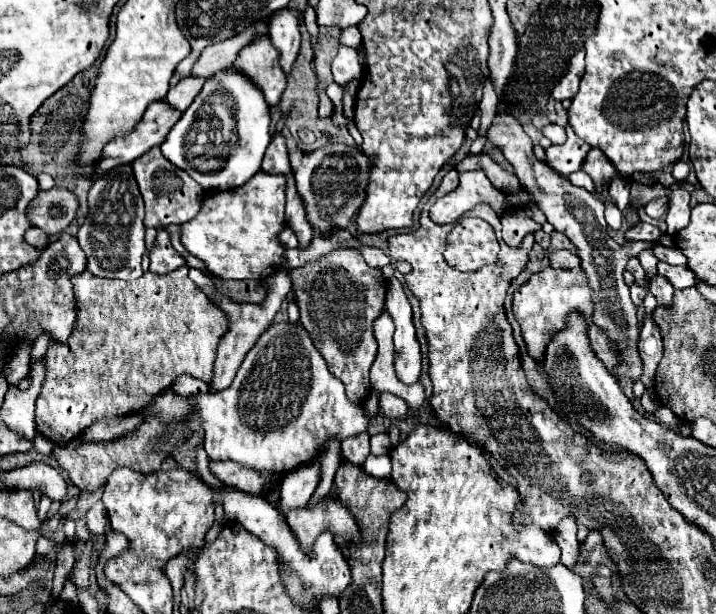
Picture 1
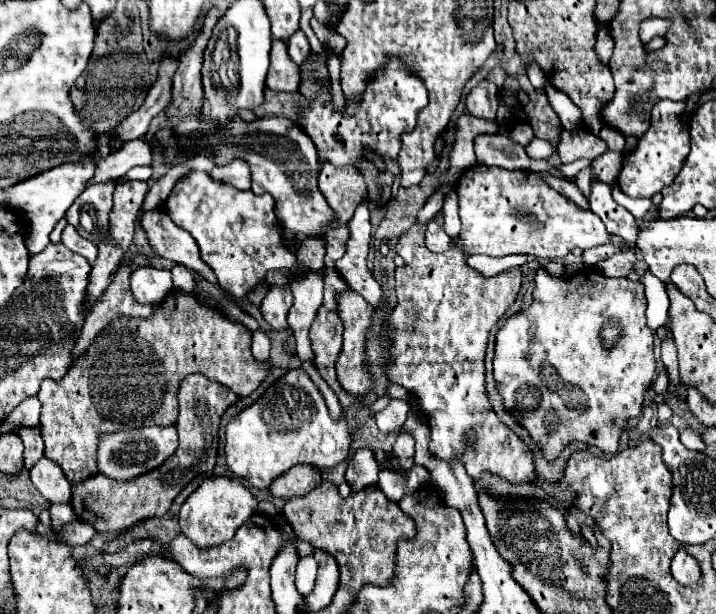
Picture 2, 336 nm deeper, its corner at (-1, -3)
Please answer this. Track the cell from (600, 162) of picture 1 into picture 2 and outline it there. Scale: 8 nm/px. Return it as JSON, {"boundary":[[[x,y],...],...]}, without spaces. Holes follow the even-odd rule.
{"boundary":[[[582,125],[576,133],[562,129],[560,135],[560,145],[558,145],[558,155],[562,159],[562,163],[570,163],[574,159],[596,159],[606,151],[606,143],[602,143],[602,139],[598,139],[596,135],[592,135],[590,131],[586,131],[586,127]]]}

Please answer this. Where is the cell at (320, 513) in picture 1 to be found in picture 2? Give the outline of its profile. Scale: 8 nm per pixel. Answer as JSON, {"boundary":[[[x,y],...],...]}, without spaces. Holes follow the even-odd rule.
{"boundary":[[[302,557],[296,567],[296,589],[298,593],[310,595],[310,589],[314,589],[316,581],[316,559],[314,557]]]}

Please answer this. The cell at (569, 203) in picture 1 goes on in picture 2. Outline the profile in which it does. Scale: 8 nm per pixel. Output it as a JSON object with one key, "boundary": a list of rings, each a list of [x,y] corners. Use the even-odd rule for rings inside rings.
{"boundary":[[[490,81],[478,83],[466,97],[468,113],[484,117],[484,119],[496,119],[496,109],[498,109],[496,91],[498,91],[498,87]]]}

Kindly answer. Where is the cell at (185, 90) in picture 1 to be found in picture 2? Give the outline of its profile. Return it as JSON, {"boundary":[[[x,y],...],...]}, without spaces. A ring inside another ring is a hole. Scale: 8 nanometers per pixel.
{"boundary":[[[146,139],[126,141],[120,151],[98,159],[98,167],[94,169],[94,179],[90,179],[90,185],[114,181],[136,165],[150,165],[152,157],[154,147]]]}

